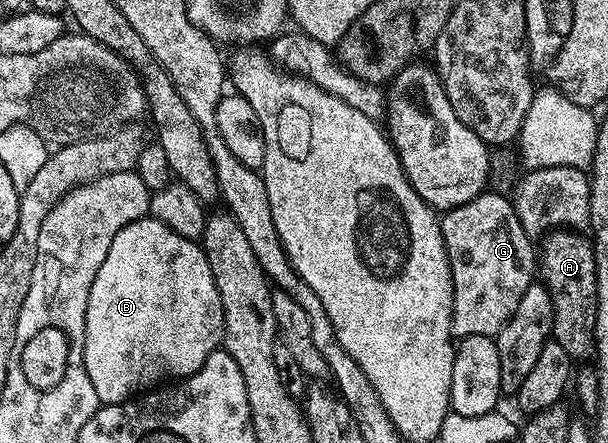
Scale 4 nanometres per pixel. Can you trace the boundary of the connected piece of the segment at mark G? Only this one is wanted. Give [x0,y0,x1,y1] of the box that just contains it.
[442,190,537,337]

